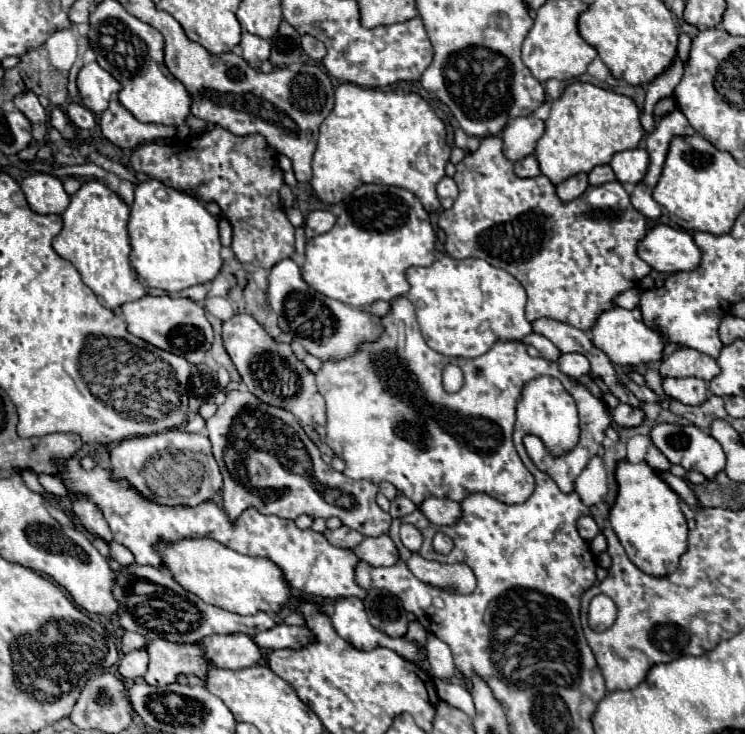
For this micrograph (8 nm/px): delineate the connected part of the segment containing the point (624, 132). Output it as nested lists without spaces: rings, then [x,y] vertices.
[[[573,82],[565,88],[563,96],[551,104],[551,114],[545,120],[545,134],[535,146],[535,158],[541,174],[557,186],[569,176],[609,164],[617,152],[637,148],[641,138],[643,128],[639,122],[639,110],[631,98],[587,82]]]

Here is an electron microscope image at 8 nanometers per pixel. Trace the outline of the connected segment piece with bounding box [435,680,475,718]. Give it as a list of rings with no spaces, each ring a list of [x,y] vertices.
[[[435,680],[435,688],[437,688],[437,694],[439,694],[441,700],[445,700],[447,704],[463,710],[467,716],[473,718],[475,706],[473,706],[471,692],[465,686],[449,684],[449,682],[443,682],[443,680]]]

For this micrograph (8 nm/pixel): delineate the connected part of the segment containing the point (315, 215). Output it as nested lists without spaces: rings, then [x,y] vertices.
[[[315,210],[307,216],[305,220],[305,236],[307,238],[313,238],[313,236],[319,236],[319,234],[325,234],[333,228],[335,224],[335,216],[327,210]]]

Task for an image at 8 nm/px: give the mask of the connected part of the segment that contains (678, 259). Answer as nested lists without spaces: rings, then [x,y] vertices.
[[[657,224],[639,242],[639,256],[657,272],[691,272],[701,264],[701,250],[693,234]]]

